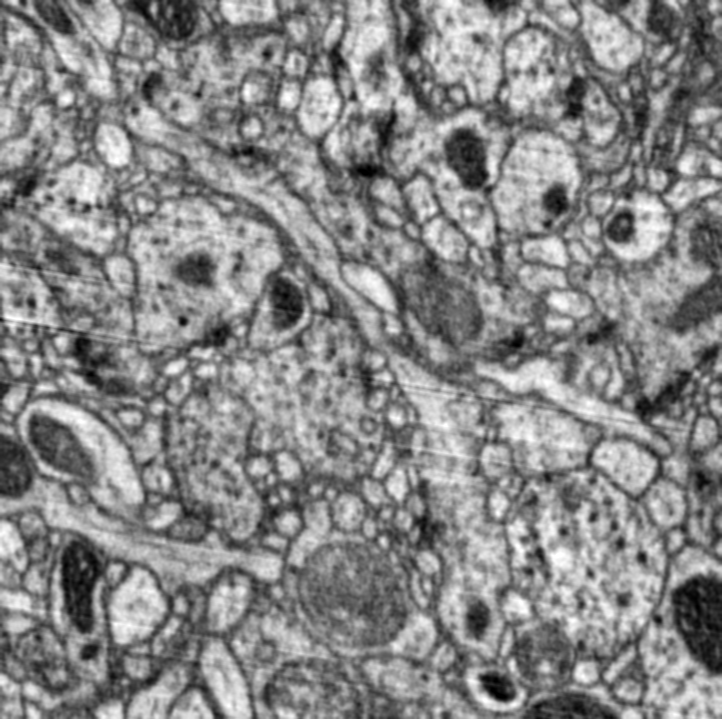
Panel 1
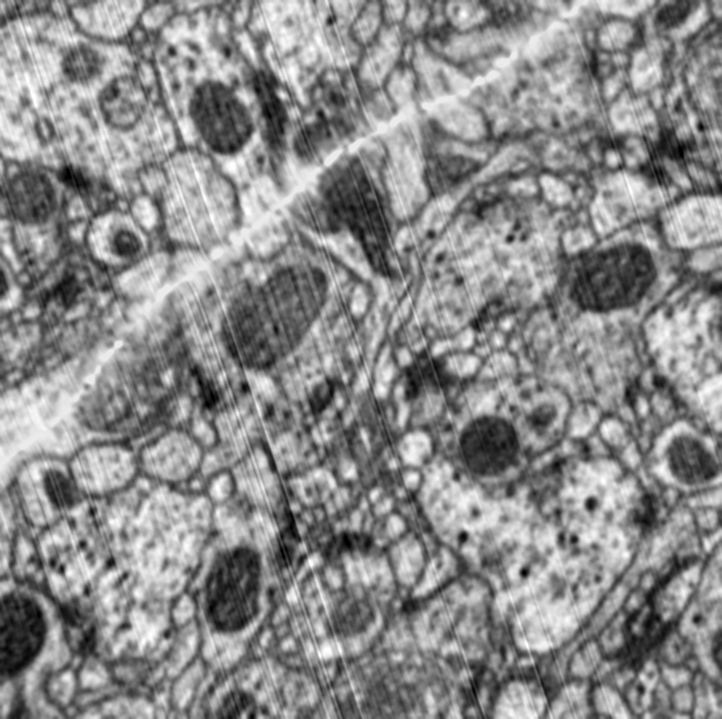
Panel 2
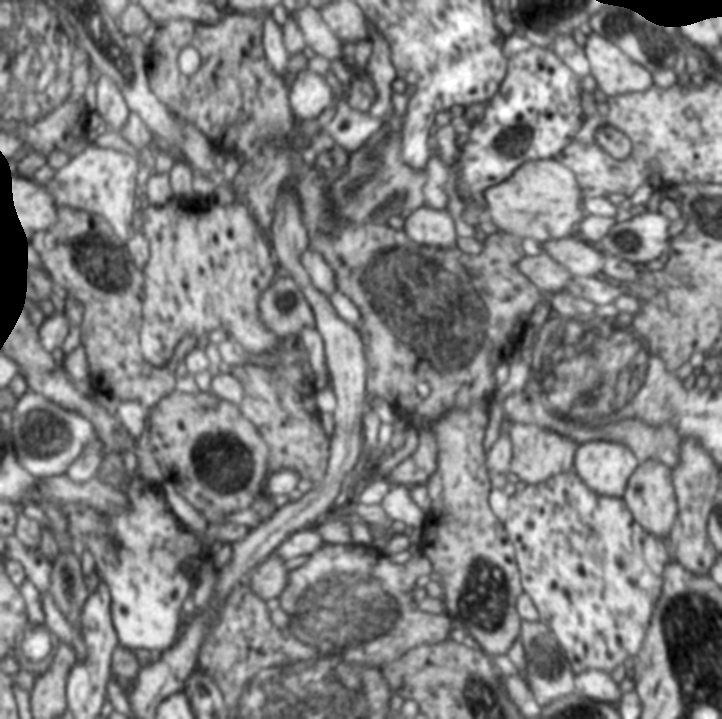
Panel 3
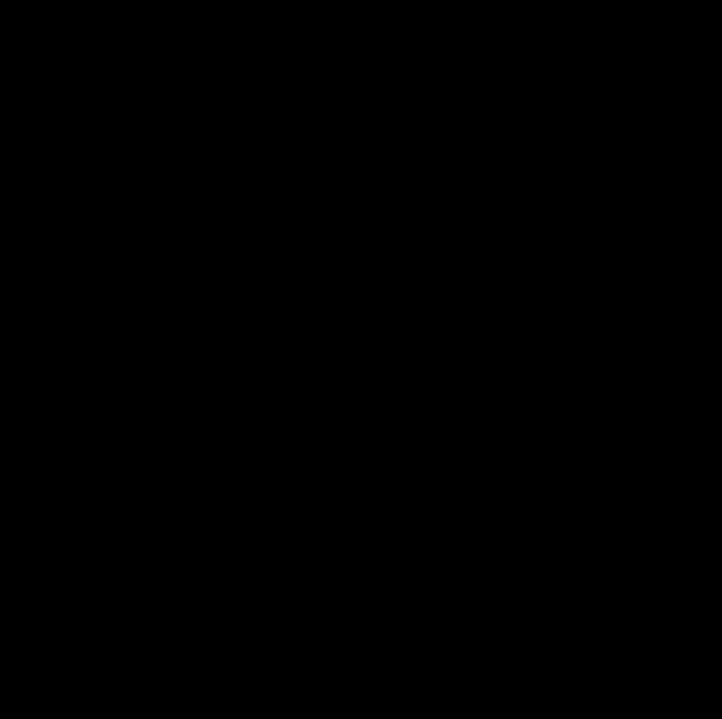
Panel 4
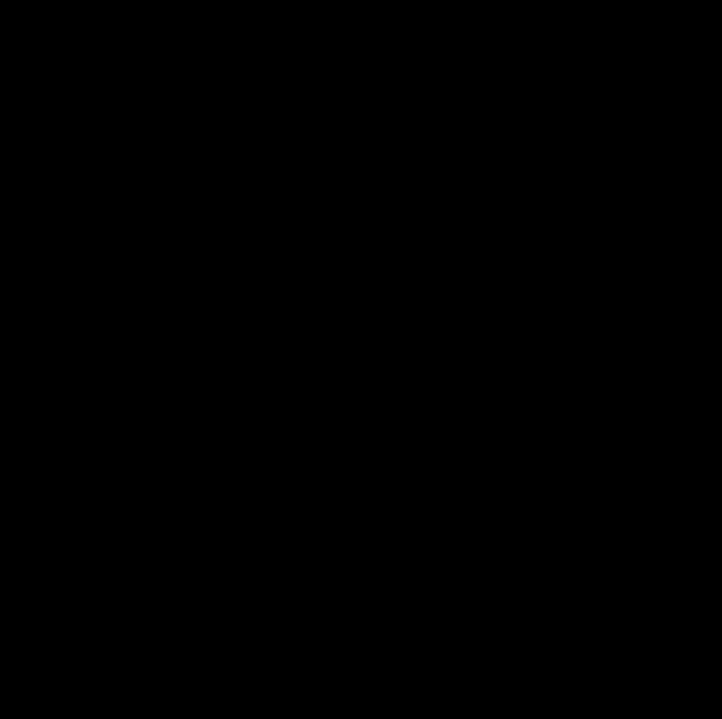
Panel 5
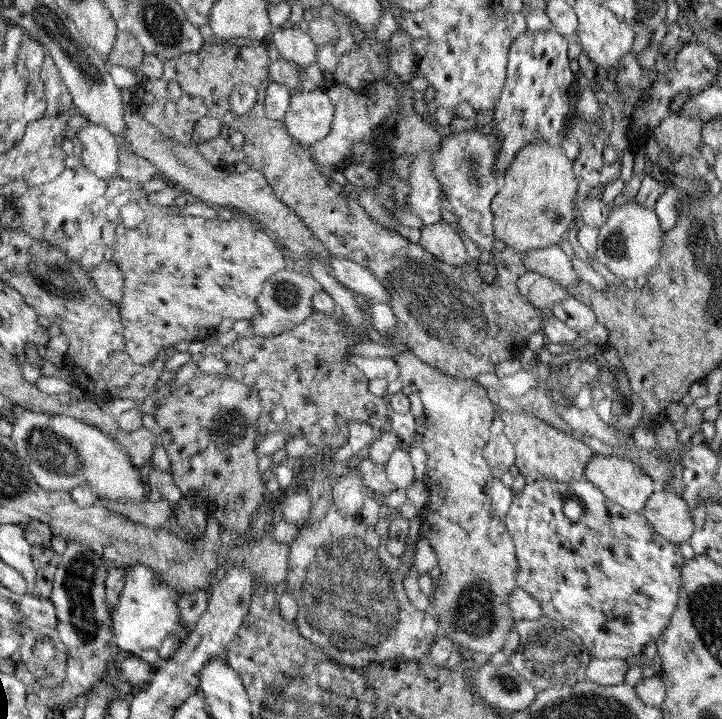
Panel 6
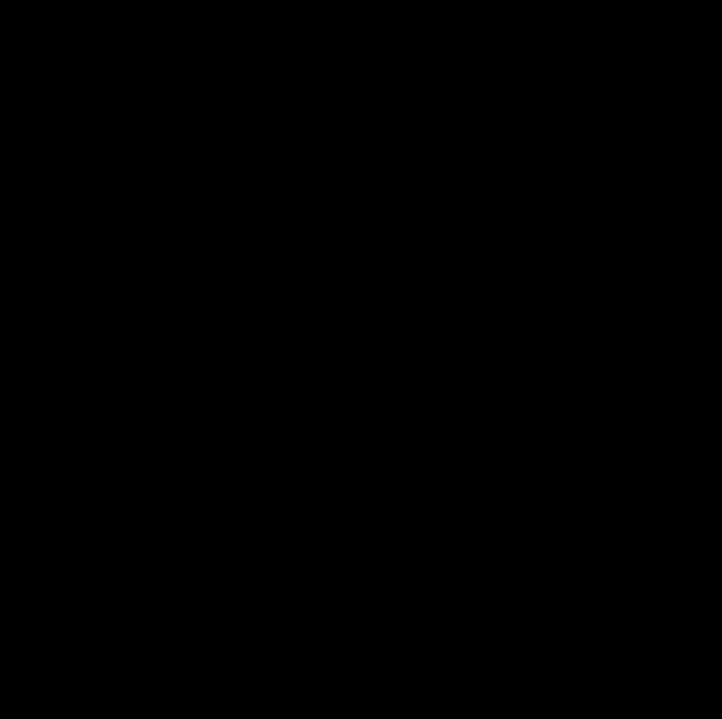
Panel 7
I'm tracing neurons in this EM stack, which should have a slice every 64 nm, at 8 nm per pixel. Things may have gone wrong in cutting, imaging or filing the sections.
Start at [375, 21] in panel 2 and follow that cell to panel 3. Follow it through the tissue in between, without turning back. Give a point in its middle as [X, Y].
[346, 19]

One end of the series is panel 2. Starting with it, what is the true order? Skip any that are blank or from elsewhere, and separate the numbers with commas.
2, 3, 6, 1

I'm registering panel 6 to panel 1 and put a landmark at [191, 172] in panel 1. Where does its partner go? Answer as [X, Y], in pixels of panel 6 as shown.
[179, 184]

